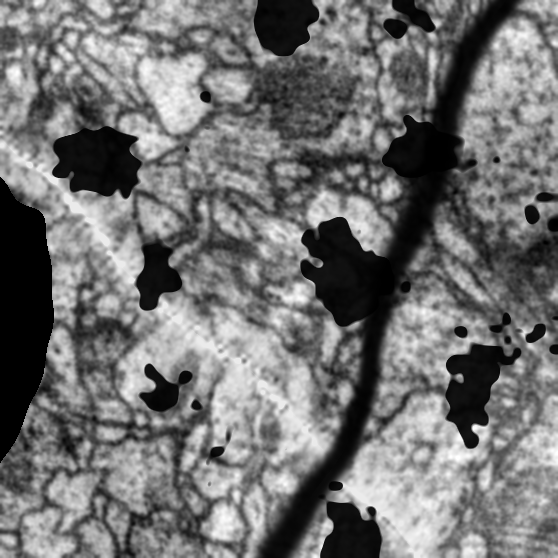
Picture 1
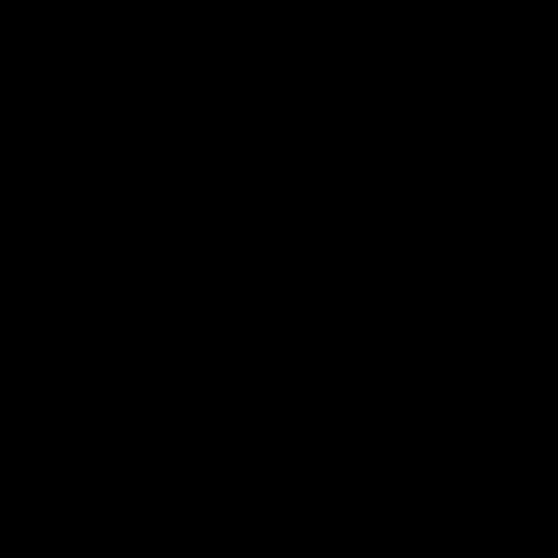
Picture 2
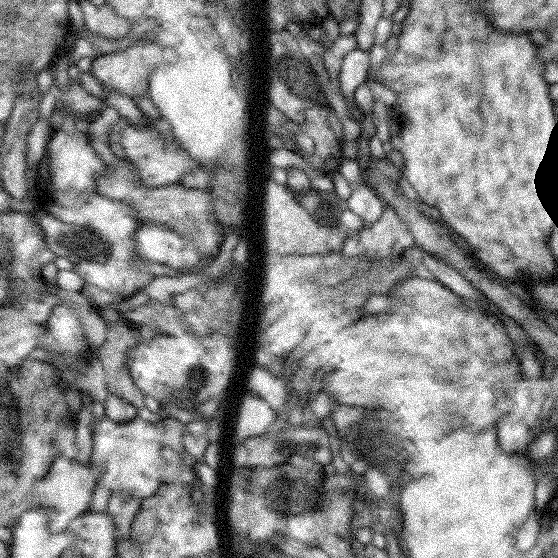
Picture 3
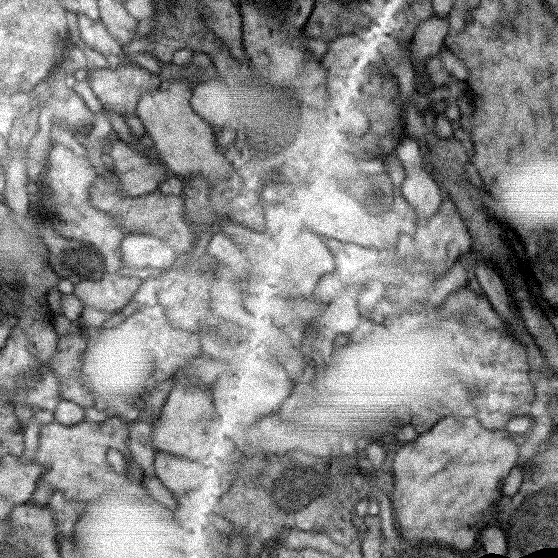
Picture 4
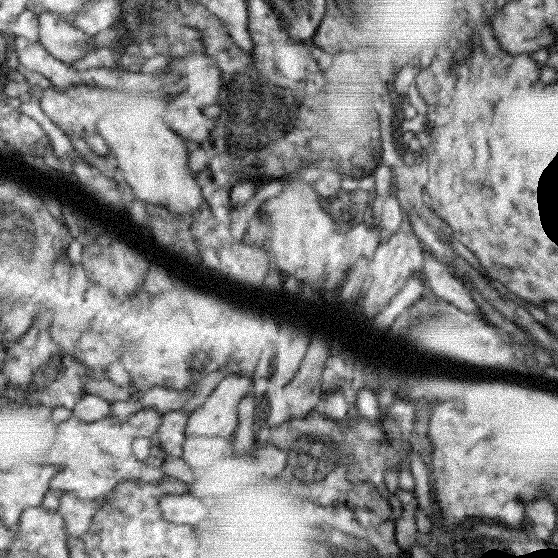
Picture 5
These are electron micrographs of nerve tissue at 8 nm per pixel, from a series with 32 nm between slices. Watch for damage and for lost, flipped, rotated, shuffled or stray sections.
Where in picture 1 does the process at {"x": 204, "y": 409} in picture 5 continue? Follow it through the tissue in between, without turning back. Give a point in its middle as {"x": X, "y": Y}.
{"x": 236, "y": 397}

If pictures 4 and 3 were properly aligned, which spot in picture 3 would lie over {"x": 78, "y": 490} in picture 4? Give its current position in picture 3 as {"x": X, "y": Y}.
{"x": 133, "y": 490}

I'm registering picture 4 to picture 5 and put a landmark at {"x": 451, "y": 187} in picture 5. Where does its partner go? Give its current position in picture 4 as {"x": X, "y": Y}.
{"x": 507, "y": 161}

